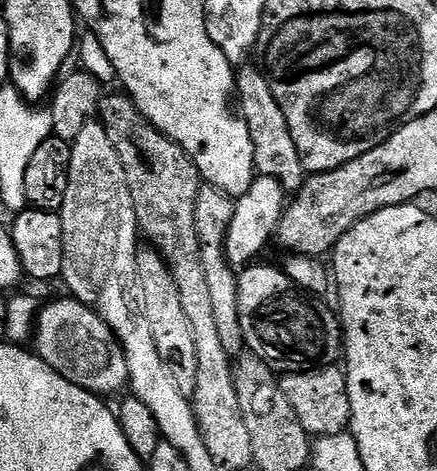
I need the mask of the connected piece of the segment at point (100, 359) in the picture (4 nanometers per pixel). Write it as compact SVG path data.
M72 297L57 299L40 308L35 319L35 353L61 379L79 385L98 397L109 397L112 391L124 388L129 381L127 357L121 343L113 337L113 330L87 305Z

